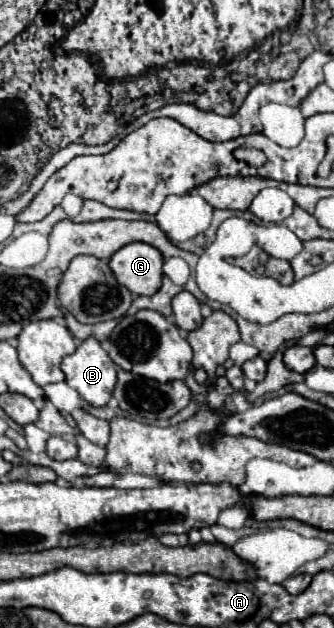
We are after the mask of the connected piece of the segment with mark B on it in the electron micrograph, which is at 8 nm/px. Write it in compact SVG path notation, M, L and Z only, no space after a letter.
M87 338L61 362L65 382L91 406L105 406L117 382L117 364L95 338Z

